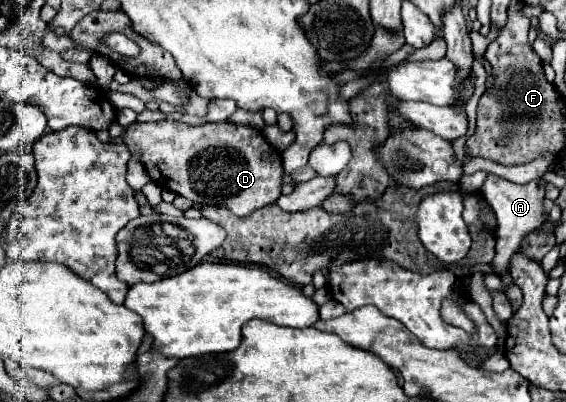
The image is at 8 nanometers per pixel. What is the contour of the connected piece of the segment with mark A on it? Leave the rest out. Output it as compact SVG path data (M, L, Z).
M488 175L486 183L482 185L482 197L492 205L494 213L496 213L496 257L492 261L492 265L498 269L498 275L504 275L510 263L510 257L516 253L522 235L526 235L528 231L536 231L540 225L544 225L548 221L546 217L546 209L544 209L544 191L540 191L540 181L530 181L526 185L516 185L510 183L502 177L496 175Z

